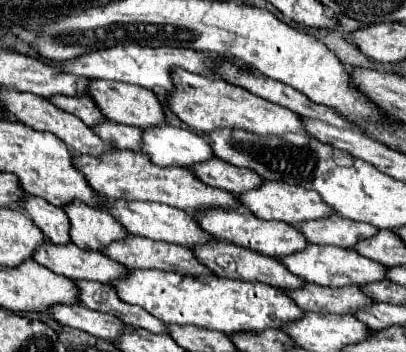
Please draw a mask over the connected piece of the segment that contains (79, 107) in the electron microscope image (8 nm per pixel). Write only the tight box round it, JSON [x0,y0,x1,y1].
[50,95,108,127]

